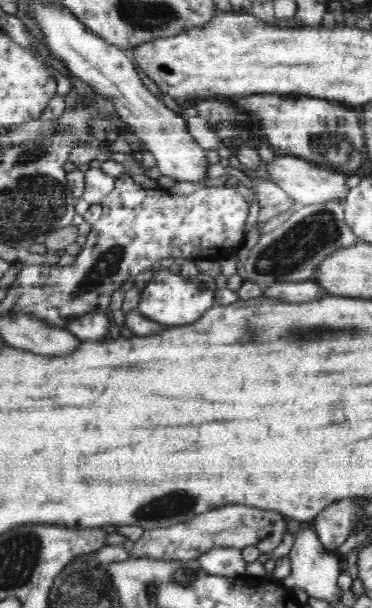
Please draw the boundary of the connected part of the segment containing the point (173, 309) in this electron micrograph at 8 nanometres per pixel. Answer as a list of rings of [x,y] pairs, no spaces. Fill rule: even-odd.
[[[158,266],[152,279],[142,289],[137,310],[144,317],[164,325],[194,323],[214,305],[214,295],[218,289],[215,279],[208,275],[199,274],[198,277],[185,279],[179,274],[172,275],[166,268]]]

